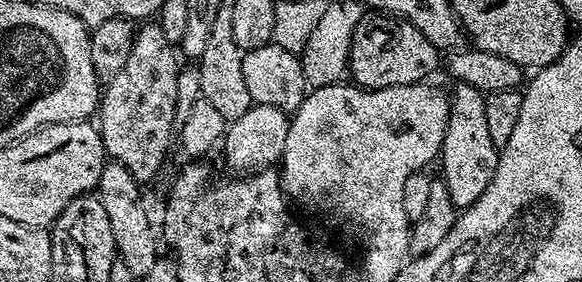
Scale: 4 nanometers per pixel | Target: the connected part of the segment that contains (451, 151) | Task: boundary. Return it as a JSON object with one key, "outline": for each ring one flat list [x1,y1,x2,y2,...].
{"outline":[[458,83,455,88,450,95,448,129,440,152,440,175,446,182,446,188,452,193,455,207,465,209,473,205,476,197,484,193,484,189,488,189,496,173,500,149,488,133,488,120,484,114,485,94,467,83]]}

